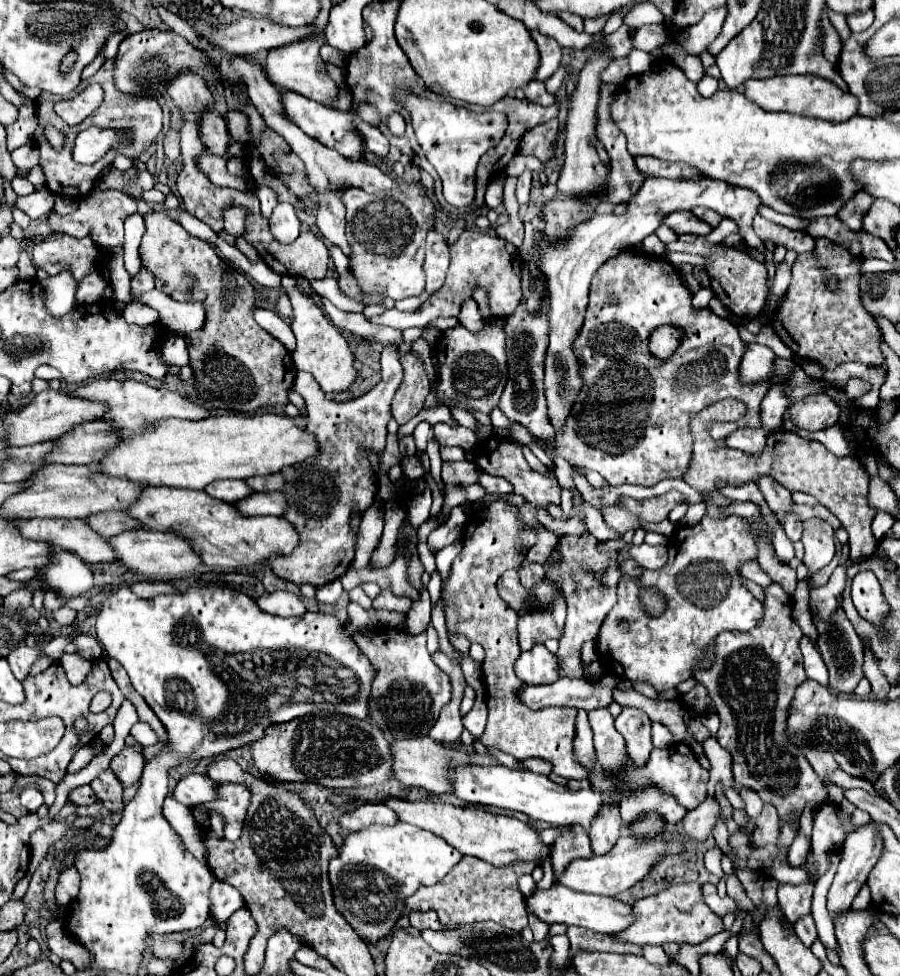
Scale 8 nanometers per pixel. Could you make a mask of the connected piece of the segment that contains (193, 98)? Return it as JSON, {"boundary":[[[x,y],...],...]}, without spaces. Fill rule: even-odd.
{"boundary":[[[193,71],[179,73],[167,87],[169,97],[175,101],[179,109],[189,109],[191,113],[205,111],[207,105],[213,103],[213,95],[207,89],[207,83],[201,75]]]}

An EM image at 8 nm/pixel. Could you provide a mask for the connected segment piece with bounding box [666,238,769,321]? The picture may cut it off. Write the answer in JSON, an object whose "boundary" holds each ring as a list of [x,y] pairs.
{"boundary":[[[698,238],[693,242],[686,243],[680,240],[673,241],[666,245],[667,251],[670,252],[683,252],[698,254],[705,256],[708,259],[705,269],[711,277],[711,287],[715,297],[739,319],[743,321],[753,321],[763,313],[763,307],[767,303],[767,295],[769,289],[765,285],[767,281],[767,269],[763,263],[749,259],[747,253],[741,253],[737,249],[727,249],[721,243],[709,243],[705,238]]]}

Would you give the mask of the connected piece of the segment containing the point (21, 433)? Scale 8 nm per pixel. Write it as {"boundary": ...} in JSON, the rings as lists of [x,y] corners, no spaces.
{"boundary":[[[47,389],[43,393],[37,393],[33,403],[29,403],[25,409],[9,411],[5,417],[1,417],[1,421],[9,427],[9,445],[13,447],[13,445],[33,445],[33,443],[57,439],[57,437],[73,431],[73,427],[77,427],[77,425],[103,419],[103,415],[107,411],[109,411],[107,403],[91,401],[85,397],[75,397],[69,391],[61,391],[61,389],[57,389],[57,391]]]}

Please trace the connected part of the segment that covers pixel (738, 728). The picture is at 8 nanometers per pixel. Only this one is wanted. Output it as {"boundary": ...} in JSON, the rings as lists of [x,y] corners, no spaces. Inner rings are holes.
{"boundary":[[[773,583],[765,589],[765,617],[757,629],[749,633],[733,633],[729,647],[715,647],[711,667],[693,667],[693,679],[701,681],[721,717],[703,715],[701,721],[715,735],[721,747],[733,757],[733,773],[749,775],[749,789],[765,803],[775,805],[779,819],[799,819],[807,801],[817,801],[825,787],[821,785],[803,751],[787,737],[787,713],[795,689],[807,679],[799,639],[803,631],[793,619],[791,597],[781,585]]]}

